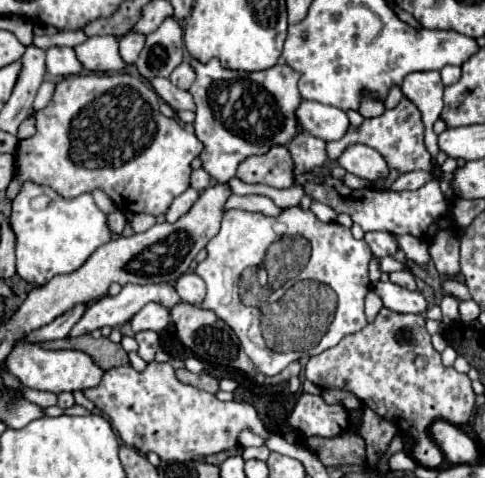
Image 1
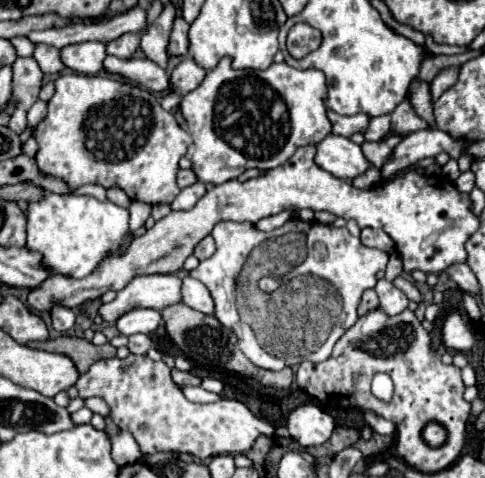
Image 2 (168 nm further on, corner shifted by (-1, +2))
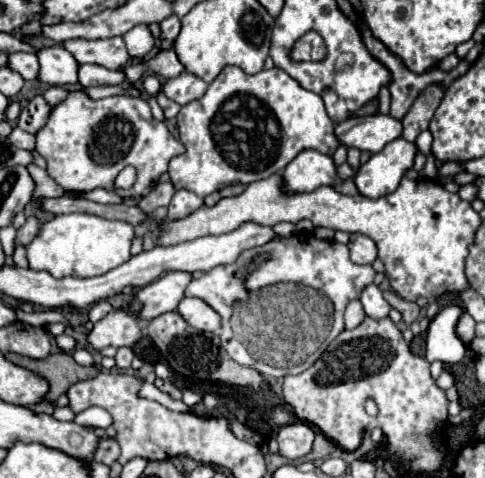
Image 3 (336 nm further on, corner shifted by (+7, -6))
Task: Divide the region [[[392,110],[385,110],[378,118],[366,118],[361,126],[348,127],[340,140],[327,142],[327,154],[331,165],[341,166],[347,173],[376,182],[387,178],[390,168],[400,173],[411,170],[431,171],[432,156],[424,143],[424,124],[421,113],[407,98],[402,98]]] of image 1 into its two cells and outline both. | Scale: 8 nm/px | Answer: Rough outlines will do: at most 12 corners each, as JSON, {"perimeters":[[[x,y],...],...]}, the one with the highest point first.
{"perimeters":[[[403,97],[378,118],[327,142],[329,163],[349,145],[382,154],[400,173],[431,171],[421,113]],[[365,145],[347,146],[335,160],[369,183],[387,178],[382,154]]]}

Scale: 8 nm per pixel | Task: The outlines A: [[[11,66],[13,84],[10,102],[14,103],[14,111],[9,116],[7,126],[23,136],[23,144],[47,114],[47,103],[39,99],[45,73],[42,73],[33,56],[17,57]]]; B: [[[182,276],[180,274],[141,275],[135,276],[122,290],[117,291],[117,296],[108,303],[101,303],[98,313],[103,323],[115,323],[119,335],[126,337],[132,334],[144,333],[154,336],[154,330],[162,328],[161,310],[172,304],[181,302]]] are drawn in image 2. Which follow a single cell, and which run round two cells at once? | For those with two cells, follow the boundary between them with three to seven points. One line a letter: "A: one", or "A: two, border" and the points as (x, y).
A: two, border (39, 99), (26, 112), (26, 124), (21, 133), (22, 135)
B: two, border (160, 311), (151, 307), (140, 307), (126, 311), (114, 322)

